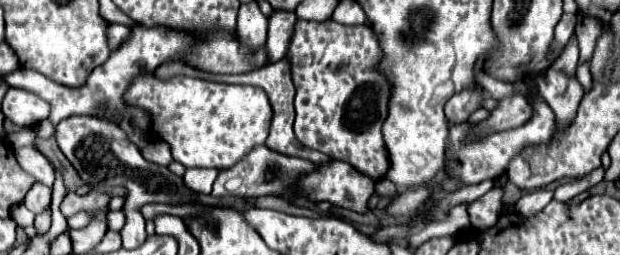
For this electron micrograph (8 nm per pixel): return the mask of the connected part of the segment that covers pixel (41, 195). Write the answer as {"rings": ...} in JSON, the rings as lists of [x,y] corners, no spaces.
{"rings":[[[34,183],[34,187],[30,187],[30,191],[24,197],[24,205],[30,211],[40,213],[40,211],[44,211],[50,205],[50,193],[52,193],[50,187],[46,187],[42,183]]]}

